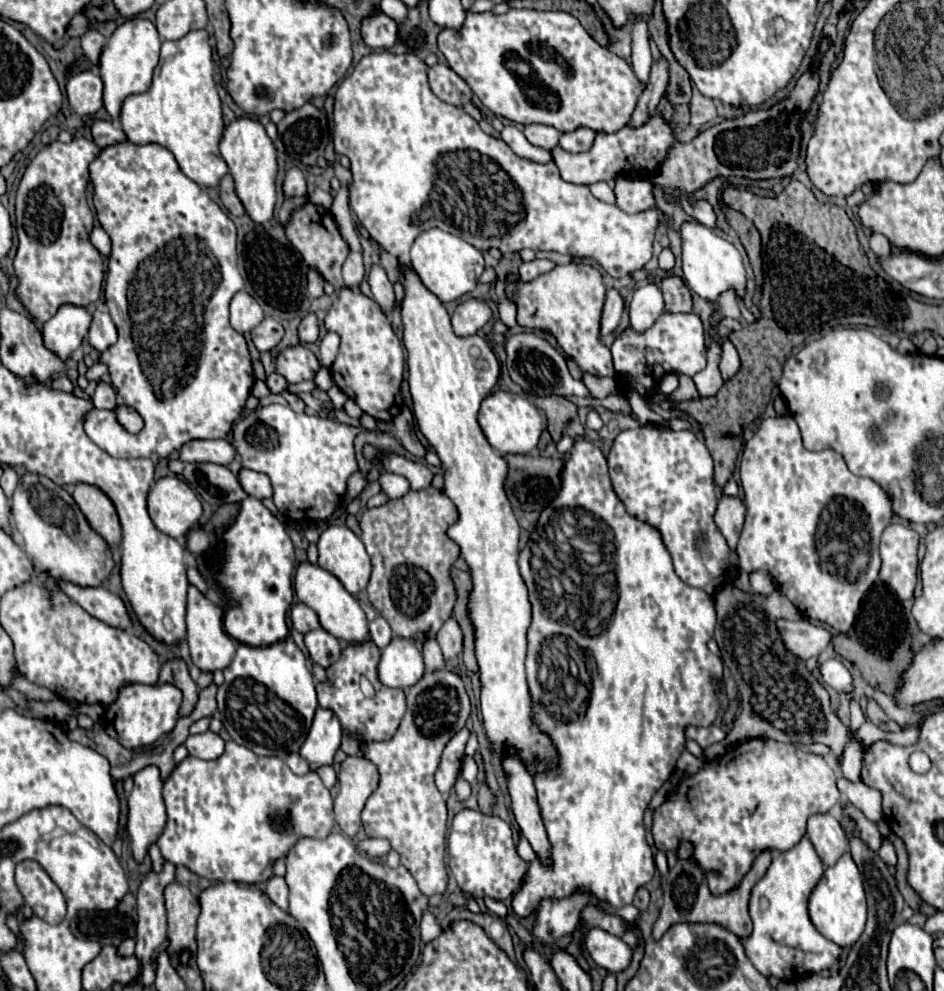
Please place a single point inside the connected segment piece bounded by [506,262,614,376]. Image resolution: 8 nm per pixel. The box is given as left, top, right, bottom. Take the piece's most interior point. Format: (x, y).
(568, 301)

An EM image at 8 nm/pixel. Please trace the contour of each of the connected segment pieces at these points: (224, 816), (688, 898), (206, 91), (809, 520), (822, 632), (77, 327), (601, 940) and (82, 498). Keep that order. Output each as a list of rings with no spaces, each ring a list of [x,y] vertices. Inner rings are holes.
[[[234,740],[226,742],[226,750],[216,760],[186,756],[168,776],[168,782],[164,782],[164,802],[168,804],[168,824],[156,842],[162,856],[176,866],[184,866],[216,882],[266,882],[274,876],[274,862],[284,858],[296,840],[324,838],[334,828],[332,796],[316,772],[296,776],[284,760],[258,756]]]
[[[682,844],[676,854],[678,854],[678,864],[670,870],[666,884],[662,886],[664,904],[662,904],[662,910],[660,910],[660,918],[658,918],[658,922],[654,924],[654,930],[652,930],[654,940],[660,940],[662,934],[672,924],[678,924],[678,922],[690,922],[690,924],[720,924],[728,932],[736,934],[738,938],[742,938],[742,940],[748,938],[750,932],[752,932],[752,920],[748,916],[750,892],[752,892],[754,884],[766,874],[766,870],[770,866],[770,852],[762,852],[754,860],[752,870],[744,876],[744,880],[740,882],[740,886],[736,886],[732,892],[726,892],[726,894],[720,894],[720,896],[714,896],[708,890],[704,872],[700,872],[700,868],[694,866],[694,862],[690,860],[690,856],[692,856],[692,844]]]
[[[194,30],[176,42],[162,42],[160,72],[154,76],[152,88],[144,94],[128,96],[122,106],[122,130],[132,144],[160,144],[168,148],[182,172],[200,186],[214,188],[228,172],[220,156],[222,102],[214,84],[212,48],[206,30]]]
[[[792,416],[762,420],[756,434],[744,446],[740,460],[740,482],[746,502],[746,522],[736,548],[738,566],[746,572],[762,568],[768,570],[778,590],[788,600],[792,600],[792,604],[796,604],[802,616],[826,622],[838,632],[848,632],[856,620],[862,596],[874,584],[880,572],[878,544],[884,528],[892,518],[890,496],[874,480],[852,474],[838,452],[806,450],[802,446],[798,424]],[[826,508],[830,510],[834,526],[826,526],[826,530],[832,532],[818,532],[822,512]]]
[[[780,620],[778,628],[784,636],[784,644],[788,644],[788,650],[796,652],[802,660],[818,656],[832,640],[832,634],[826,628],[816,626],[810,620]]]
[[[64,306],[40,328],[44,346],[54,352],[62,362],[66,362],[74,350],[82,344],[90,328],[92,316],[86,308],[80,306]]]
[[[592,928],[586,934],[586,948],[592,960],[610,974],[622,972],[632,960],[632,948],[622,942],[622,938],[612,936],[600,928]]]
[[[84,482],[76,484],[72,496],[88,518],[90,526],[96,528],[96,532],[100,532],[100,536],[104,536],[110,546],[118,546],[122,540],[122,528],[112,500],[100,488]]]

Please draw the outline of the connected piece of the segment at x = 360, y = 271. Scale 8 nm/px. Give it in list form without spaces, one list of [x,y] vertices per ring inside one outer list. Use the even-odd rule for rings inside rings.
[[[350,252],[348,258],[344,260],[342,266],[342,276],[344,284],[350,288],[358,288],[358,284],[364,278],[364,264],[362,264],[362,254],[360,252]]]

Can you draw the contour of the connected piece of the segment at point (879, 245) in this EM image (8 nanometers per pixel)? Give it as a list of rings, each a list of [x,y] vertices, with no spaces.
[[[872,234],[870,236],[870,248],[878,256],[888,256],[888,252],[892,250],[890,242],[888,242],[888,238],[884,234]]]

